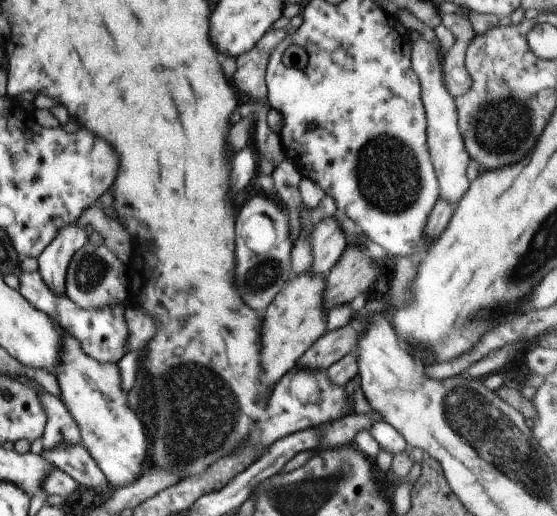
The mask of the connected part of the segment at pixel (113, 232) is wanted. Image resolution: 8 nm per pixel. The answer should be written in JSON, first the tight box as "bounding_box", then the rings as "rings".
{"bounding_box":[77,205,132,264],"rings":[[[93,205],[81,214],[77,223],[84,227],[92,226],[103,236],[104,245],[111,248],[111,252],[117,252],[117,256],[123,264],[129,262],[129,258],[132,256],[131,238],[117,220],[111,220],[109,216],[103,214],[103,210],[97,209]]]}

